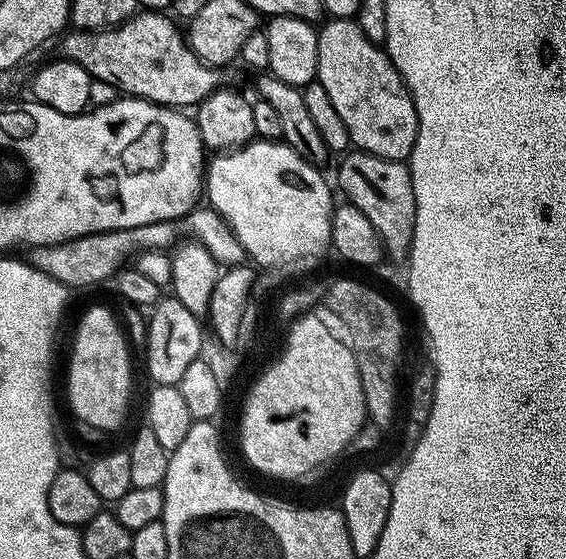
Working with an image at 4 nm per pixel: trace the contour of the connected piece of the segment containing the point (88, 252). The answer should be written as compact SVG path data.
M201 205L181 219L168 219L151 225L132 227L126 231L100 231L97 235L84 235L66 243L57 243L54 247L38 247L41 264L36 268L52 279L58 279L66 288L93 287L104 279L112 280L128 264L125 263L128 259L130 262L147 251L164 252L172 248L178 242L177 235L185 235L181 237L205 247L218 265L241 265L246 262L245 250L237 243L229 224L222 221L212 207Z

